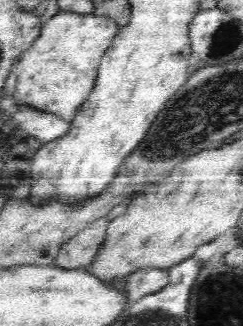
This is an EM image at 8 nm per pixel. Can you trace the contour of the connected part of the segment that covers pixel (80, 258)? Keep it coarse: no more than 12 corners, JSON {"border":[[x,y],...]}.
{"border":[[107,215],[62,244],[52,265],[83,269],[105,241]]}

